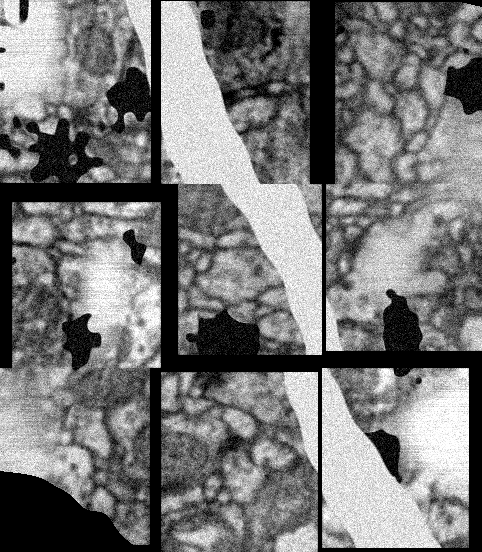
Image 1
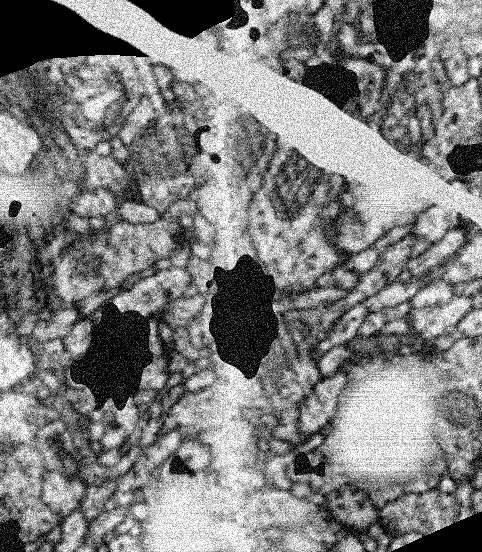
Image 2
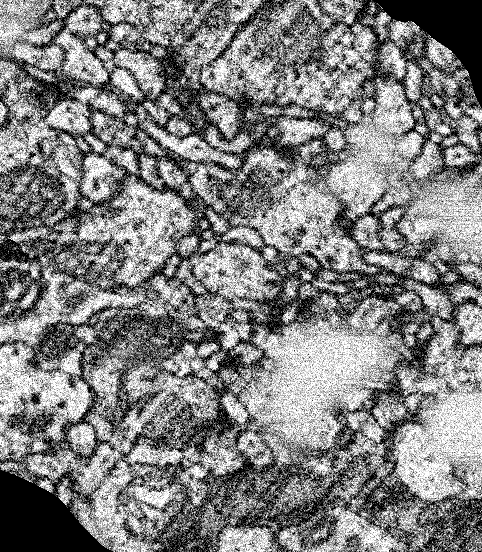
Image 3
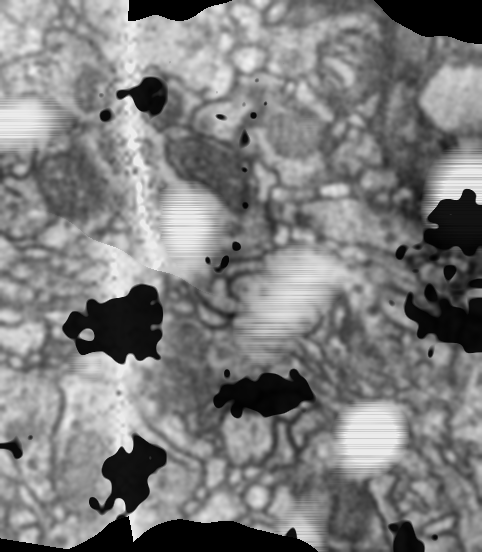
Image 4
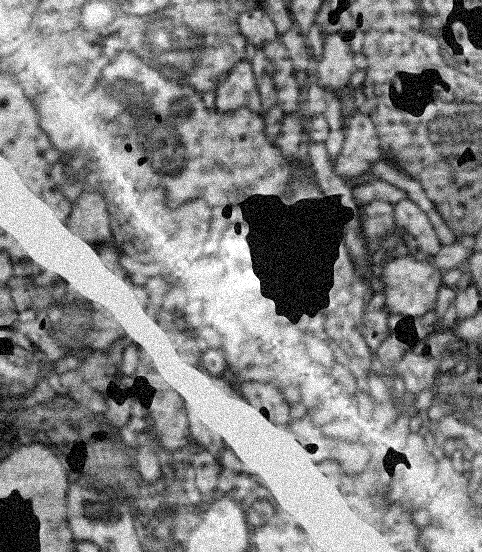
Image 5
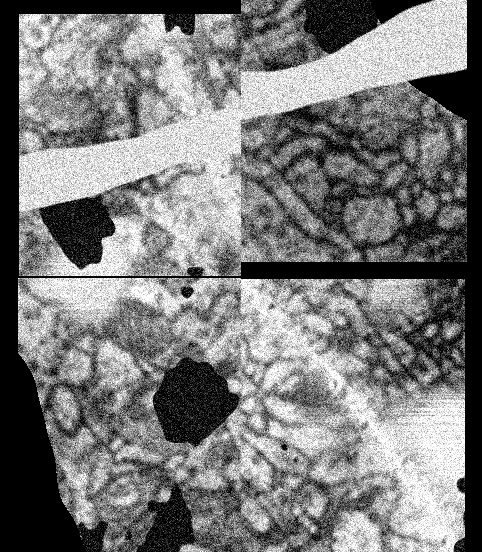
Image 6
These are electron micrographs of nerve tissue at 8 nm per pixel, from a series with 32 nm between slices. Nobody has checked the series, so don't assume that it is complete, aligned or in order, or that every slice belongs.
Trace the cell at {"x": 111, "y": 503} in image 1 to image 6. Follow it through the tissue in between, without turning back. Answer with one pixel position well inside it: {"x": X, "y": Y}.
{"x": 64, "y": 404}

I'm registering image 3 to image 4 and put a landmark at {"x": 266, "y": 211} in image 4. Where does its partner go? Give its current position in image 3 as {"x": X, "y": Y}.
{"x": 202, "y": 343}

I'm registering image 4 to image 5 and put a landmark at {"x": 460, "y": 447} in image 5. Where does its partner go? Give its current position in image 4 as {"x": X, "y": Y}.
{"x": 398, "y": 499}

